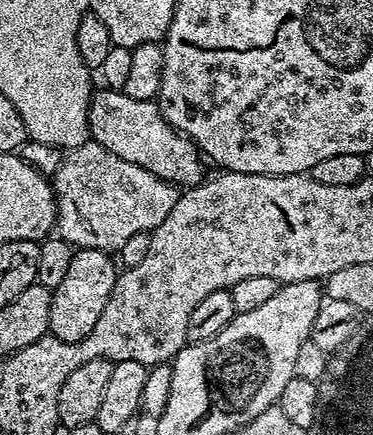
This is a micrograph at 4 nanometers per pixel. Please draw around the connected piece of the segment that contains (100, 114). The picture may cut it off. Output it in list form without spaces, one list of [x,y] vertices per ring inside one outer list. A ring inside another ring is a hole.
[[[97,88],[88,104],[88,131],[91,140],[114,151],[118,159],[138,163],[138,167],[146,167],[146,171],[158,175],[164,181],[171,181],[177,187],[191,187],[205,180],[206,172],[200,166],[200,148],[165,119],[156,101],[130,99],[130,95],[119,88]]]

